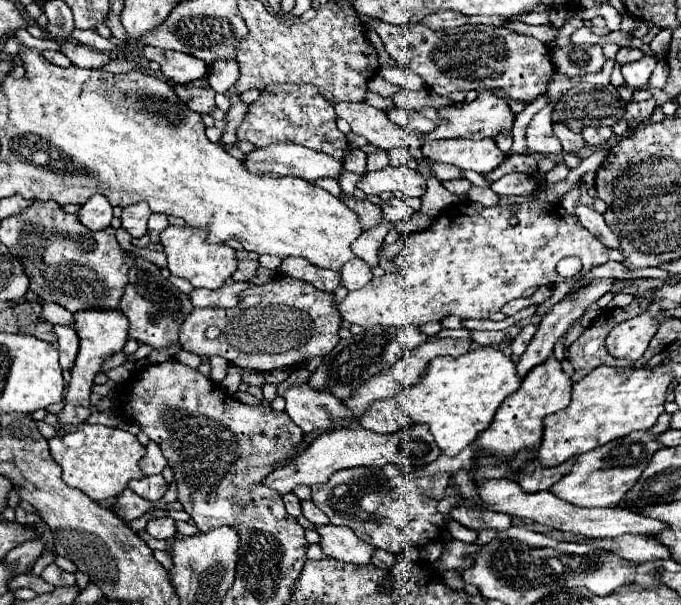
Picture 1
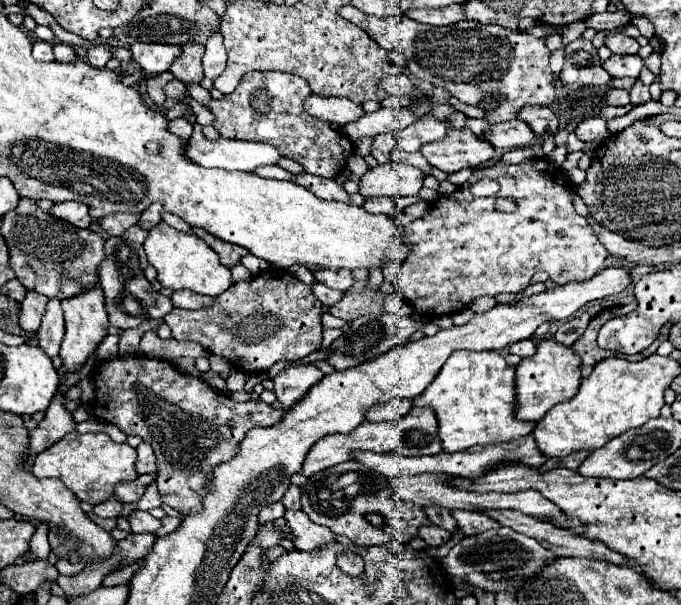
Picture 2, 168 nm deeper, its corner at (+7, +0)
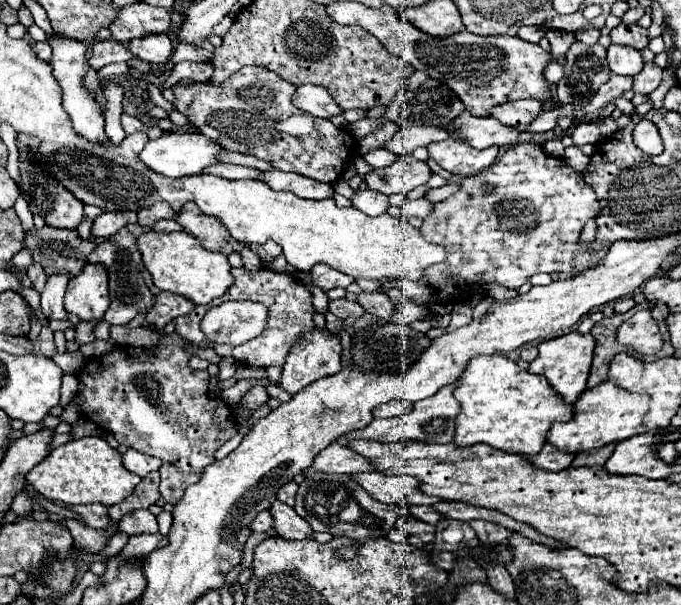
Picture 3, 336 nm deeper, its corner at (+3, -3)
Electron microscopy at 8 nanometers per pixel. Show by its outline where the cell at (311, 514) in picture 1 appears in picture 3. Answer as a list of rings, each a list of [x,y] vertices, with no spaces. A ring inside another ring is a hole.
[[[290,481],[290,483],[282,485],[282,489],[278,489],[276,497],[278,497],[280,501],[284,501],[286,505],[294,505],[294,495],[296,495],[296,491],[298,491],[298,483],[296,483],[296,481]]]

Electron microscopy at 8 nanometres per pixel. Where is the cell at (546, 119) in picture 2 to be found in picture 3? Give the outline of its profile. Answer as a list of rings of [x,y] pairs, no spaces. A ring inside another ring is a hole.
[[[518,99],[518,101],[508,101],[498,105],[496,109],[490,111],[490,117],[498,119],[502,125],[510,125],[510,127],[518,127],[518,129],[526,129],[530,125],[530,121],[542,111],[542,103],[540,101],[530,101],[530,99]]]

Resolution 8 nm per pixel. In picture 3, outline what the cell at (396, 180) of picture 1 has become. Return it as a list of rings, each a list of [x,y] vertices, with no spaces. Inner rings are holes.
[[[402,155],[396,159],[396,163],[368,173],[364,181],[368,183],[368,189],[374,189],[384,195],[408,195],[414,187],[428,183],[430,177],[432,171],[426,161],[420,161],[412,155]]]

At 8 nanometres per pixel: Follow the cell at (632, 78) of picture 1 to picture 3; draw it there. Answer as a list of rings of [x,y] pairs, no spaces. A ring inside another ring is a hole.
[[[610,43],[610,47],[608,47],[608,65],[610,65],[612,73],[634,77],[634,75],[640,73],[640,69],[644,65],[644,59],[642,59],[638,49],[630,49],[626,45]]]

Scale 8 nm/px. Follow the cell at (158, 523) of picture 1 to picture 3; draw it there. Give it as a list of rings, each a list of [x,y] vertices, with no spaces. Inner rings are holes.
[[[150,509],[128,513],[118,521],[118,529],[128,535],[140,535],[140,533],[158,533],[158,521],[150,513]]]

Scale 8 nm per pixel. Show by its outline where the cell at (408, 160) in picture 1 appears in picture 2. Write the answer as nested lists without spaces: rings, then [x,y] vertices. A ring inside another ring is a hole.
[[[380,134],[380,136],[374,136],[374,144],[372,144],[370,154],[378,160],[378,164],[386,164],[386,162],[390,162],[390,154],[396,146],[398,144],[394,142],[392,134]]]

